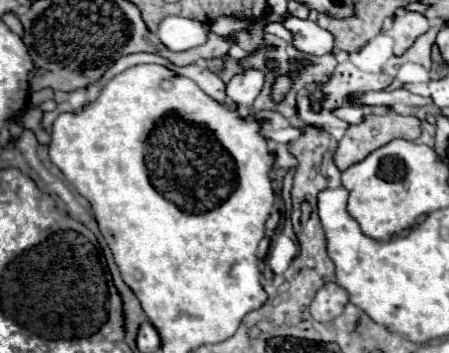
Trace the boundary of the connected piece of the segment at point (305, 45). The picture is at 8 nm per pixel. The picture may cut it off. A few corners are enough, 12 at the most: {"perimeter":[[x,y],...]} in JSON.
{"perimeter":[[287,17],[293,45],[309,55],[333,51],[333,35],[309,19]]}

